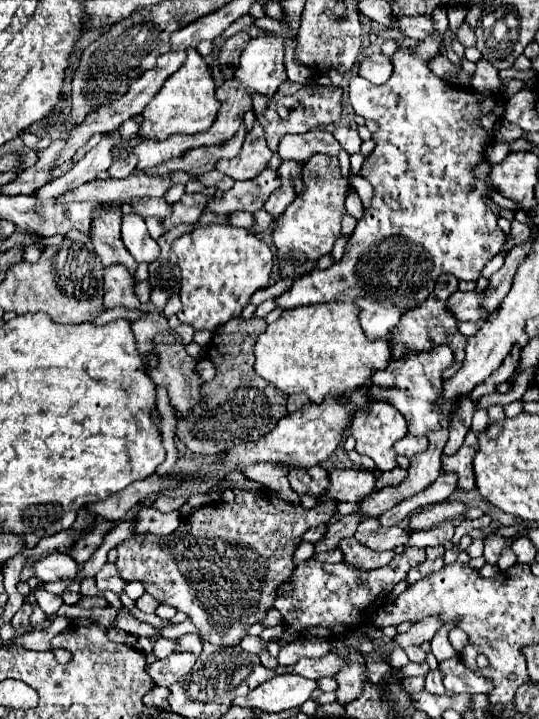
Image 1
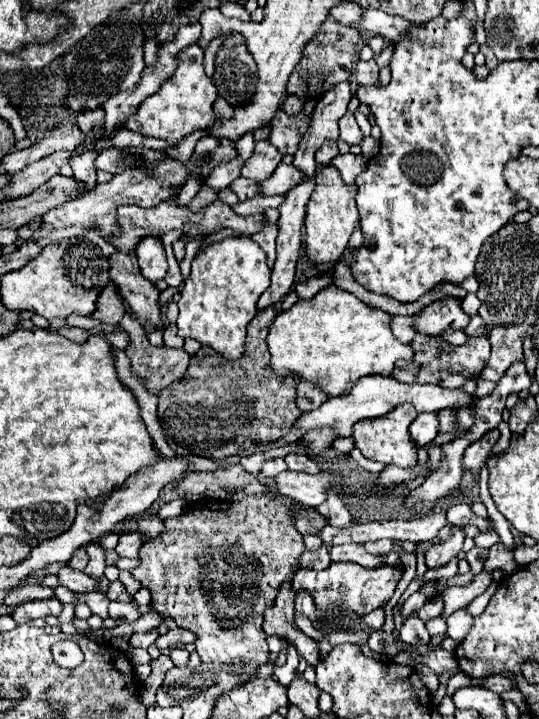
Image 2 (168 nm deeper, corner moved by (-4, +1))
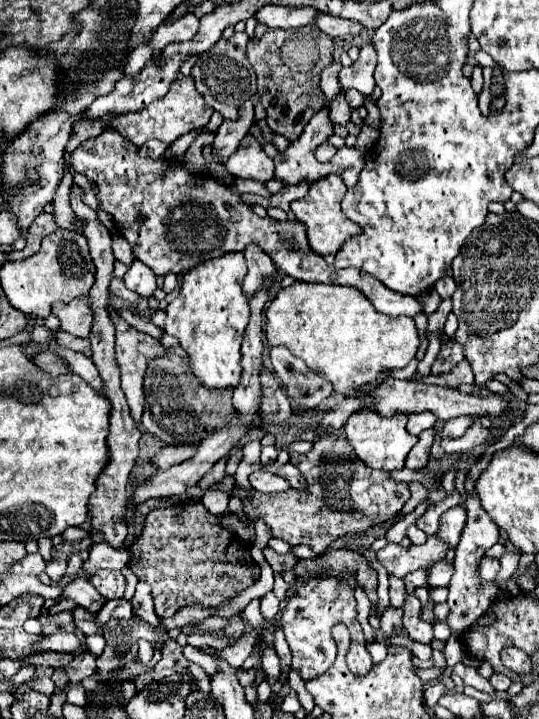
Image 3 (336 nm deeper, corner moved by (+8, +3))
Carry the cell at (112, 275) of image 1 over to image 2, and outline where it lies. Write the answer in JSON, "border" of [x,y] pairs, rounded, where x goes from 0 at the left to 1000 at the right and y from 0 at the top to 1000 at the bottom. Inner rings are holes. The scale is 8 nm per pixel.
{"border":[[[204,391],[193,399],[193,405],[186,408],[186,419],[178,421],[178,435],[171,435],[171,441],[186,444],[189,449],[215,452],[215,449],[223,449],[230,435],[234,435],[230,419],[226,419],[223,408],[215,405],[215,396]]]}

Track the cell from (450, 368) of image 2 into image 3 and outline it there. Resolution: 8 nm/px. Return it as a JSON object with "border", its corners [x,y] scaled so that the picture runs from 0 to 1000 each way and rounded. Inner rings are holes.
{"border":[[[861,499],[857,505],[850,505],[842,510],[842,516],[827,519],[827,522],[794,522],[787,527],[779,527],[787,533],[801,533],[801,535],[820,535],[820,538],[850,538],[857,533],[876,535],[879,533],[879,519],[872,513],[872,505]]]}

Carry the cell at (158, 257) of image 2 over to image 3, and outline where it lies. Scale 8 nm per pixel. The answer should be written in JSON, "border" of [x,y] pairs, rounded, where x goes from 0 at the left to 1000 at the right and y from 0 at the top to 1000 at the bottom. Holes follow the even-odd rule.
{"border":[[[260,363],[245,366],[230,391],[234,391],[237,402],[252,405],[263,413],[282,413],[282,408],[289,405],[289,385],[282,382],[282,374]]]}

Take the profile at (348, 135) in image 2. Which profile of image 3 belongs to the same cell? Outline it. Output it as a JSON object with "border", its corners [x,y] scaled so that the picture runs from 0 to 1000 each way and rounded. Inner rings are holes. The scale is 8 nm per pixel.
{"border":[[[635,127],[609,143],[609,152],[612,152],[612,166],[620,168],[620,174],[642,174],[649,168],[653,152]]]}

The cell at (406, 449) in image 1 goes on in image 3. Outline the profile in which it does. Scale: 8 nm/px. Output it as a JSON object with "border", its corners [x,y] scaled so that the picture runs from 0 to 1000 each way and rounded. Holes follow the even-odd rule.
{"border":[[[794,572],[787,574],[761,574],[757,577],[757,602],[761,605],[779,605],[787,597],[801,597],[809,588],[809,577],[798,577]]]}

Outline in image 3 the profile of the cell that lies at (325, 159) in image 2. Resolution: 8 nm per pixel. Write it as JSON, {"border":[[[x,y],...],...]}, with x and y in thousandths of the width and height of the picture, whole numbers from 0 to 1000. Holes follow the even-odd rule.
{"border":[[[605,196],[605,199],[597,199],[597,202],[590,204],[590,210],[586,210],[586,221],[590,221],[594,227],[609,227],[609,224],[620,218],[620,213],[623,213],[623,204],[612,202],[612,199]]]}

